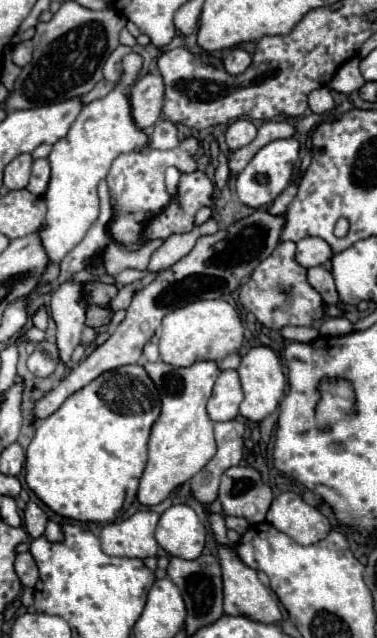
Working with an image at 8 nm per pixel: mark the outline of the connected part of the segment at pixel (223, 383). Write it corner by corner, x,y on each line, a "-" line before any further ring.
225,370
219,374
213,394
207,402
207,414
213,422
233,420
239,414
239,404
243,400
243,390
239,384
237,370

